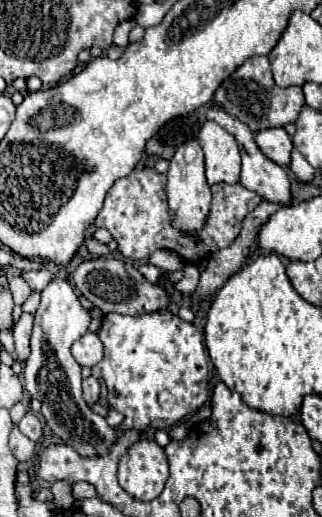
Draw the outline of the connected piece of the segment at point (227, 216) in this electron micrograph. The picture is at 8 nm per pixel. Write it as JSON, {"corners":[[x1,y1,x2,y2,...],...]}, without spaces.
{"corners":[[150,167,134,169,128,177,118,179,112,185,112,189,106,195,100,215,96,217,94,225,88,229,86,237,90,239,98,227,106,227,112,233,112,237,116,239,118,249,126,259,146,259,156,249,170,249,170,251,176,251,180,257,184,257,186,263,196,265,212,251,228,247,240,233,242,219,260,201,262,201,262,197,258,193,248,191,240,183,214,185,212,187,212,211,210,211,210,217,208,217,204,229,198,231,196,235,186,235,182,231,176,231,170,225,168,203,166,203,166,175,162,175]]}

